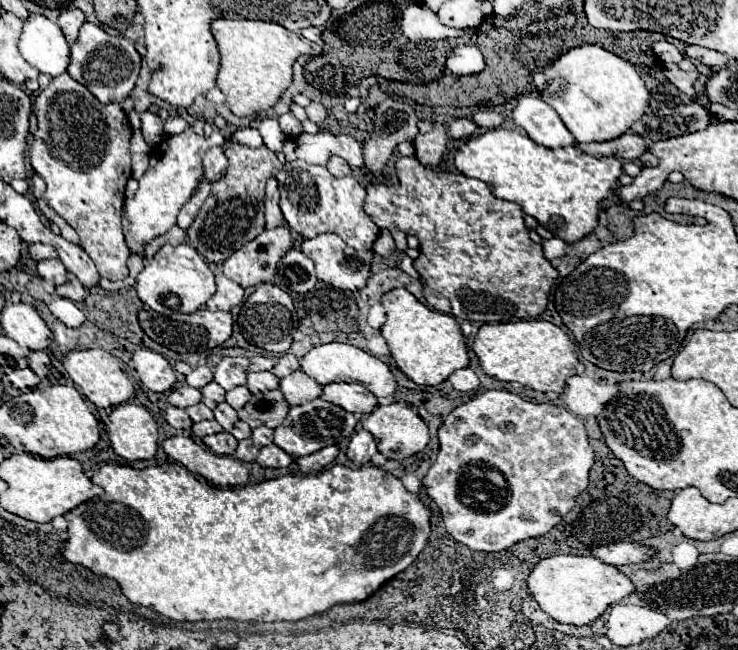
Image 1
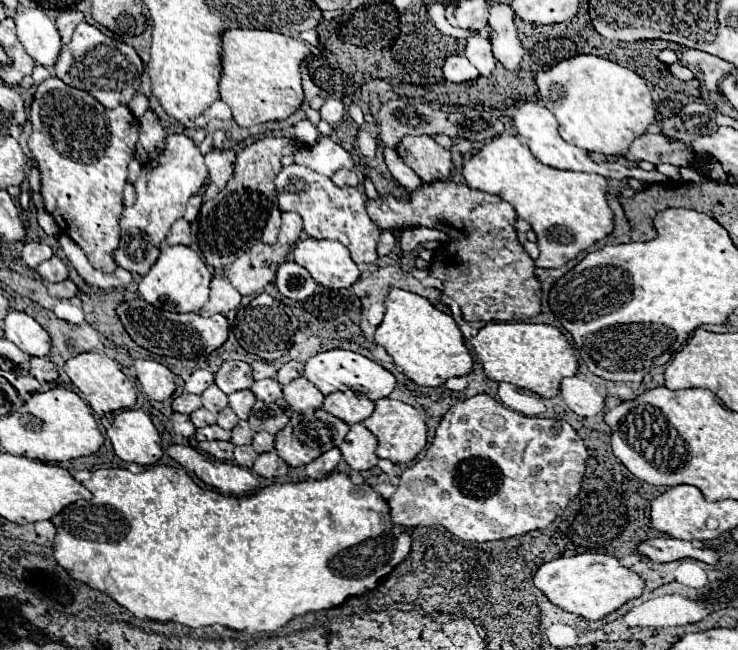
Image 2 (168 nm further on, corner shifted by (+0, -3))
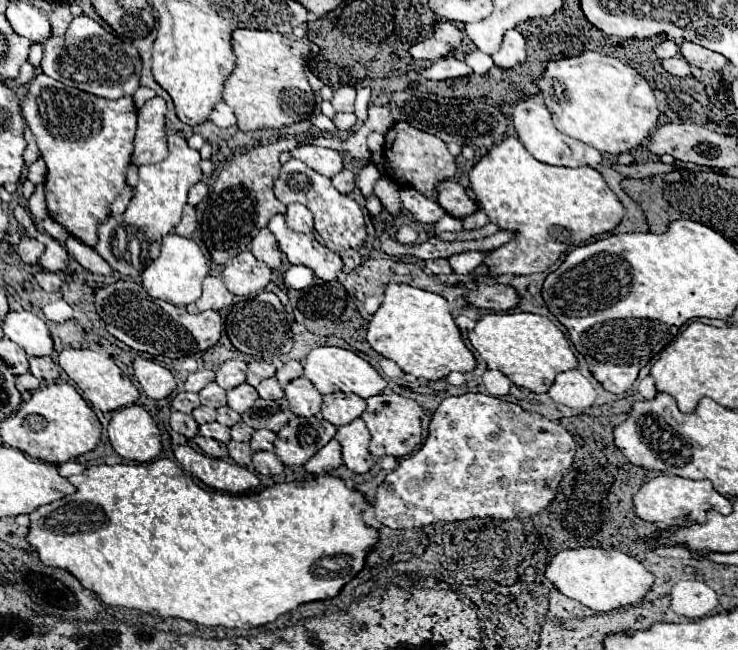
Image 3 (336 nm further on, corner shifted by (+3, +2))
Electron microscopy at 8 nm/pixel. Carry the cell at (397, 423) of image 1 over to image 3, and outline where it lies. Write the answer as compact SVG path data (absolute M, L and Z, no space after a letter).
M373 395L367 399L367 409L361 415L361 419L365 421L369 433L371 433L371 447L369 451L375 457L385 457L385 455L393 455L393 457L405 457L409 455L419 443L421 443L421 407L407 397L401 395Z

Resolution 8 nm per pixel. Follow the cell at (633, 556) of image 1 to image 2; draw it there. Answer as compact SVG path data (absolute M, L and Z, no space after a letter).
M656 538L656 540L646 540L638 546L636 550L640 556L652 560L652 562L672 562L672 560L682 560L682 558L696 558L706 564L716 564L718 556L712 550L700 550L694 548L686 540L676 540L676 538Z

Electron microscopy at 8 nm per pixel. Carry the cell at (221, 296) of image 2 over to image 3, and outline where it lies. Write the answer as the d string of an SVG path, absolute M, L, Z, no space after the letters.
M209 275L203 281L203 295L199 297L199 301L191 303L187 307L187 311L189 313L201 313L201 311L207 311L207 309L219 311L219 309L231 305L231 301L233 301L233 295L227 291L225 283L219 277Z

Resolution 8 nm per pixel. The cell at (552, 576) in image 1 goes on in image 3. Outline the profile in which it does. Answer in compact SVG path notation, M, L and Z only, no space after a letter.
M571 549L561 551L545 571L547 579L567 597L591 607L597 613L641 603L653 585L653 575L633 557L615 549Z

